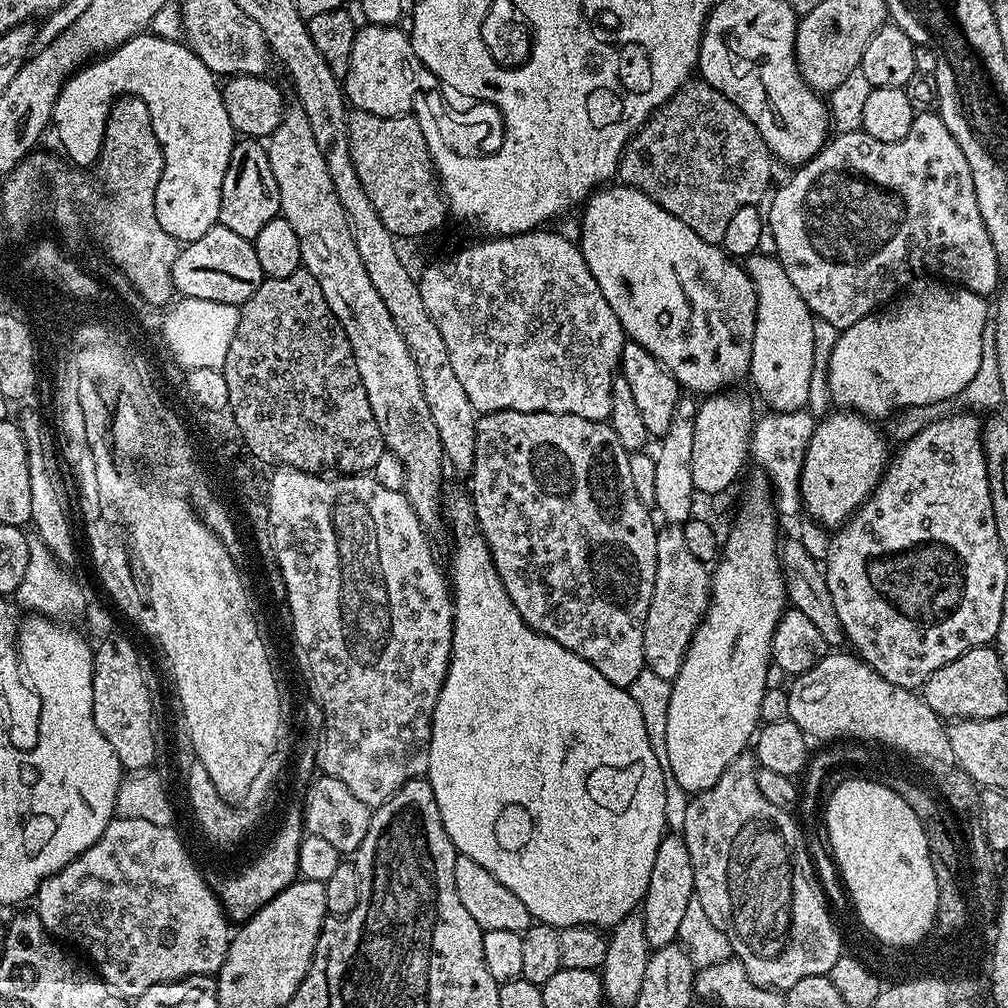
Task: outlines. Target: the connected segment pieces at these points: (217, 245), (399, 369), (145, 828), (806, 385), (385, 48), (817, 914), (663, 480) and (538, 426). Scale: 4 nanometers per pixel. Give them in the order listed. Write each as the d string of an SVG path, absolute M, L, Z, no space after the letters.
M219 222L202 238L187 241L181 247L172 271L172 287L181 297L202 298L206 302L226 302L242 305L250 294L266 279L262 265L258 263L256 245L253 241L226 230Z
M299 106L285 107L282 122L278 130L267 137L266 147L270 170L274 170L274 182L278 182L280 215L286 222L290 222L290 226L294 226L294 234L298 234L303 271L314 274L318 286L322 286L322 294L326 294L326 302L334 318L338 318L342 330L346 330L346 338L350 338L350 346L354 350L354 362L358 362L358 374L362 374L362 386L366 386L366 398L370 398L370 410L374 410L374 418L378 418L378 430L382 430L384 447L398 458L398 462L402 462L402 491L418 514L420 523L425 529L433 530L432 528L439 526L440 520L442 524L442 501L446 496L446 457L442 438L438 434L438 426L434 426L434 414L430 414L426 394L422 394L422 378L411 357L410 346L398 332L398 326L394 324L394 318L390 318L390 310L386 308L386 302L382 302L382 294L378 294L374 282L370 280L370 274L366 272L366 266L362 264L362 254L358 254L352 227L348 224L348 212L338 200L330 170L326 168L326 158L322 158L322 150L318 150L318 142L314 142L314 130L310 130L310 118L303 109Z
M113 818L109 820L106 830L102 830L102 838L98 838L98 842L94 842L94 846L90 846L78 858L74 858L69 864L62 866L62 870L58 870L52 876L47 876L41 882L40 889L34 897L34 911L42 922L42 926L48 931L48 935L65 945L73 944L74 947L81 948L96 963L94 968L100 979L105 980L113 993L121 998L141 996L147 988L155 984L165 984L187 976L210 976L219 973L222 962L228 953L230 921L222 910L213 885L204 881L203 874L196 869L191 854L184 849L184 844L174 829L175 827L172 826L164 827L133 818Z
M775 255L748 256L746 271L756 291L756 325L748 367L750 384L756 387L757 394L769 404L767 407L771 411L798 411L808 404L808 395L812 392L812 371L816 368L817 325L812 311Z
M365 23L354 38L354 50L350 50L350 66L342 77L342 87L347 103L353 109L378 114L379 116L406 116L413 111L418 95L416 89L416 68L421 67L420 60L414 54L411 35L403 32L400 26L378 26Z
M745 754L730 762L710 790L697 792L688 800L682 835L690 850L690 862L694 862L694 890L707 917L730 940L732 956L758 987L787 990L802 978L831 973L842 955L840 932L832 921L808 844L796 825L797 817L766 802L758 790L757 771L755 755Z
M681 395L674 412L674 422L670 422L670 430L659 437L660 449L654 452L654 498L655 511L665 516L669 525L683 525L685 520L693 519L692 496L696 492L694 474L690 470L690 457L694 455L694 422L696 421L697 401L691 395Z
M498 410L485 412L476 421L476 462L472 467L472 505L476 511L476 521L480 533L486 538L490 554L494 558L494 566L498 570L498 578L502 578L502 586L506 586L506 594L510 602L514 602L514 610L522 614L522 618L538 634L546 638L554 638L566 650L578 654L602 678L614 682L614 686L626 688L646 670L643 654L643 628L646 626L647 611L650 610L651 595L655 584L655 540L658 524L652 521L653 513L634 494L634 478L630 478L629 452L618 442L618 434L614 434L611 423L590 418L578 418L574 414L550 414L549 412L519 412L518 410Z

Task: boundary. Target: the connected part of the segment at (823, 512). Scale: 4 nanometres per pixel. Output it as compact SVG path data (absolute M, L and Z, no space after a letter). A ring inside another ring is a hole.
M832 410L824 421L815 425L813 436L806 448L805 461L801 472L801 502L803 511L812 515L820 524L825 524L828 530L836 530L844 521L871 496L876 485L880 483L881 475L890 459L888 444L884 436L875 428L873 421L867 416L861 416L851 410Z

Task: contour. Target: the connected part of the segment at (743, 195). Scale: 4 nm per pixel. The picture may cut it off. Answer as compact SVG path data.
M689 78L632 135L632 141L626 145L620 158L618 180L621 185L638 190L646 194L646 198L658 202L658 206L674 214L674 218L686 222L702 242L720 246L730 218L742 207L759 205L760 199L769 195L774 184L774 157L746 112L734 106L726 94L714 90L714 86L705 80Z

